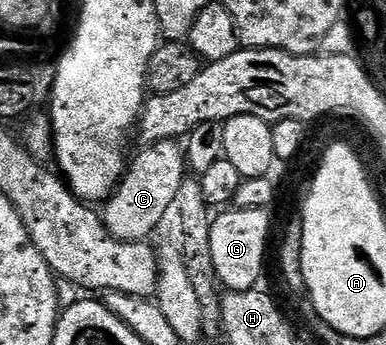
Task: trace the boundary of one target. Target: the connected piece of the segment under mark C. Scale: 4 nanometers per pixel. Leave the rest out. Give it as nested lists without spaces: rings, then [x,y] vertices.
[[[178,141],[146,145],[136,158],[134,155],[130,159],[122,182],[102,207],[101,217],[107,231],[117,240],[147,242],[151,238],[150,234],[162,224],[163,217],[172,213],[177,192],[188,174],[185,150]]]

